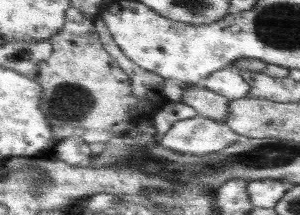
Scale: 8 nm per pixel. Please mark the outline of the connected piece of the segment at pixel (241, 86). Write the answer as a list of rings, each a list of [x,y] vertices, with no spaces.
[[[232,67],[211,73],[208,77],[202,78],[199,84],[204,84],[210,91],[219,93],[229,100],[248,97],[250,89],[249,83]]]

